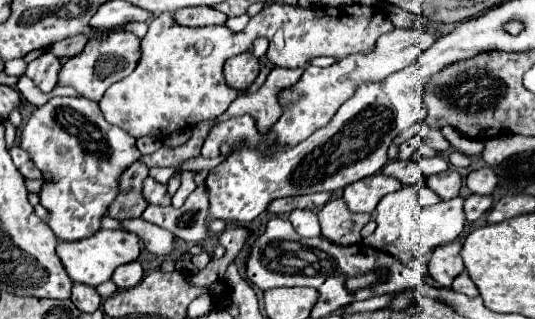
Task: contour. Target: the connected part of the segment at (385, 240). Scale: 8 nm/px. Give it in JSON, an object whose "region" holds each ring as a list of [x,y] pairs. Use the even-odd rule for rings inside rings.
{"region":[[[416,184],[416,186],[404,186],[398,192],[386,194],[386,198],[378,204],[376,208],[376,222],[378,228],[374,230],[372,236],[364,238],[362,242],[366,246],[372,246],[376,250],[390,248],[390,244],[400,238],[402,226],[408,224],[416,212],[416,208],[432,206],[440,202],[434,192],[426,188],[426,184]]]}

